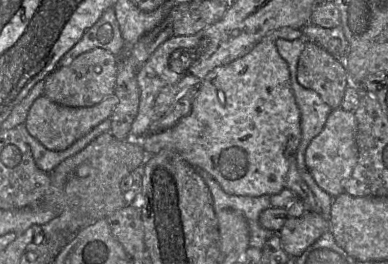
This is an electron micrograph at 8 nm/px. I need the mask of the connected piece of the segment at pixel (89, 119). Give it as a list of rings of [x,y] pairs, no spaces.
[[[43,94],[32,104],[24,124],[28,132],[47,149],[64,151],[101,122],[109,119],[117,103],[118,98],[113,94],[91,107],[66,107]]]

